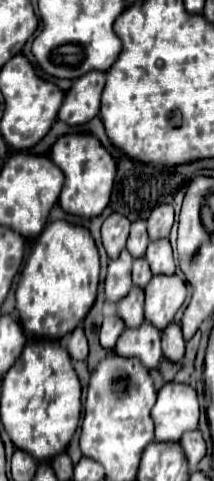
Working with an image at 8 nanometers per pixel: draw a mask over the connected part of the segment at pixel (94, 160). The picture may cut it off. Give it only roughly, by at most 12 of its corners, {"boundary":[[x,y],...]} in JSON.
{"boundary":[[60,136],[62,210],[84,218],[110,202],[116,160],[96,136]]}

